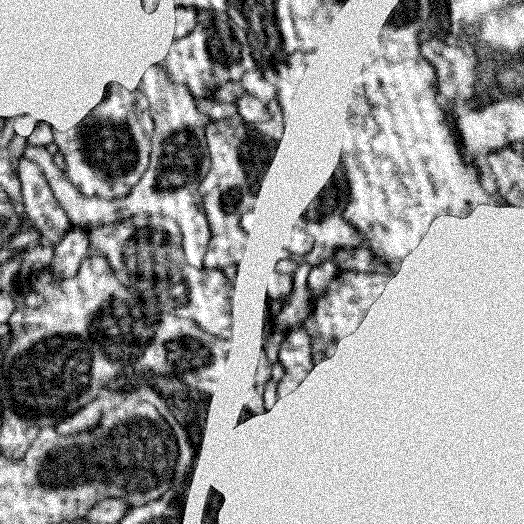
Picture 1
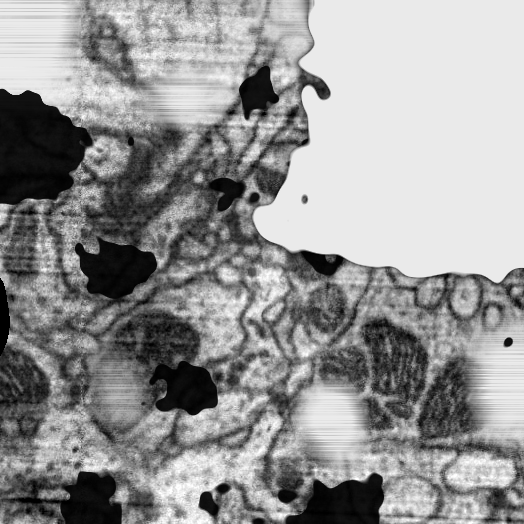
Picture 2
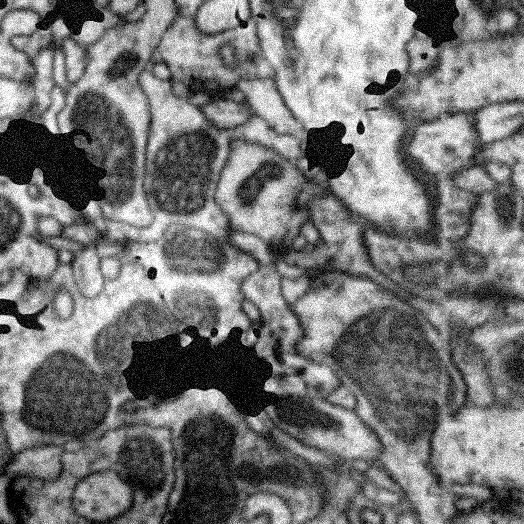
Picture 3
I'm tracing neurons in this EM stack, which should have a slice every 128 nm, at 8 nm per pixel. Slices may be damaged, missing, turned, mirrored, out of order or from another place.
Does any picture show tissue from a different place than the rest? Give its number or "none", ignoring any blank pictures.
none

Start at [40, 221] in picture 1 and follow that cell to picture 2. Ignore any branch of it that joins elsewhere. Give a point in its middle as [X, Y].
[429, 294]

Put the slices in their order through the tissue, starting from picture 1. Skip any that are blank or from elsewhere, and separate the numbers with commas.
1, 3, 2

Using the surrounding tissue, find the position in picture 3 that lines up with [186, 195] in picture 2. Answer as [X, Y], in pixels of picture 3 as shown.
[337, 195]

